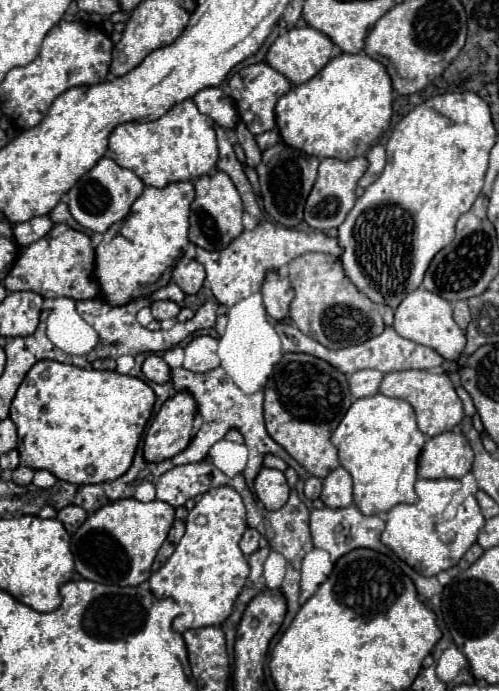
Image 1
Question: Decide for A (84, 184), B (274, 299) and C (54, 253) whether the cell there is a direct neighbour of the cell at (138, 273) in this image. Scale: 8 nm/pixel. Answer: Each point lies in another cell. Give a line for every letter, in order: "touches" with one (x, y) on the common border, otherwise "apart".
A: touches (128, 212)
B: apart
C: touches (94, 270)

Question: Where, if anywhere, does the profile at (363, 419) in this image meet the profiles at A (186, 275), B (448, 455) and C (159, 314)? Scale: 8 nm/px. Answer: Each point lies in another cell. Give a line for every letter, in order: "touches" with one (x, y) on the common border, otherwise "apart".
A: apart
B: touches (419, 457)
C: apart

